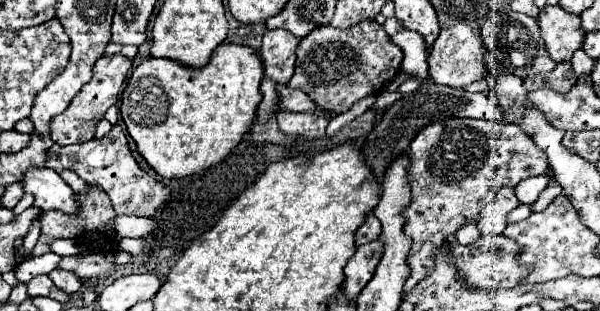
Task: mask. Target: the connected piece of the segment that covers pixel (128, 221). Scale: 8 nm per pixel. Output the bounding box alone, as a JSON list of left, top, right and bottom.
[112,217,156,237]

